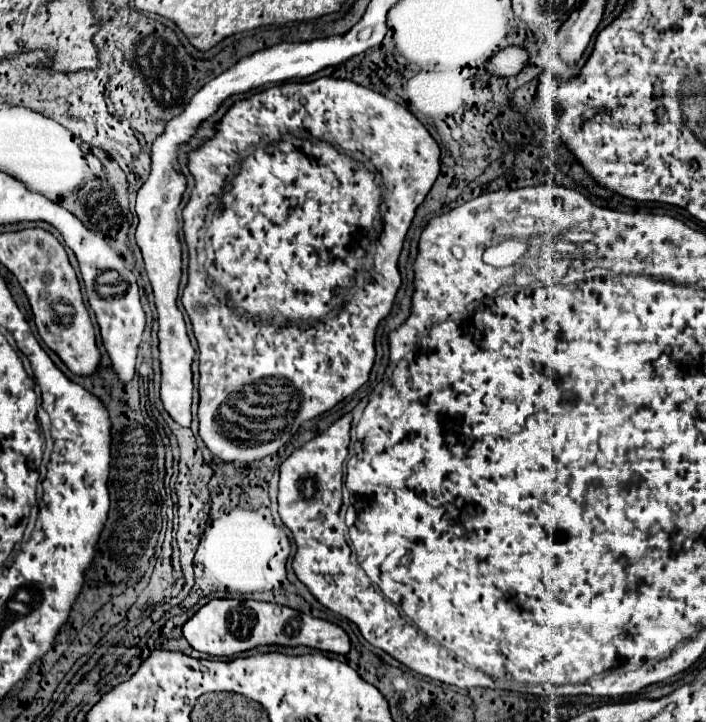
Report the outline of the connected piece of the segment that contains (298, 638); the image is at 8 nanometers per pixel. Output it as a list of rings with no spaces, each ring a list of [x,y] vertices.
[[[211,600],[205,604],[185,626],[183,636],[189,646],[197,652],[209,656],[235,656],[245,650],[253,650],[257,646],[309,646],[321,652],[333,654],[349,654],[349,636],[343,628],[313,618],[309,614],[291,610],[279,604],[255,602],[255,600]]]

